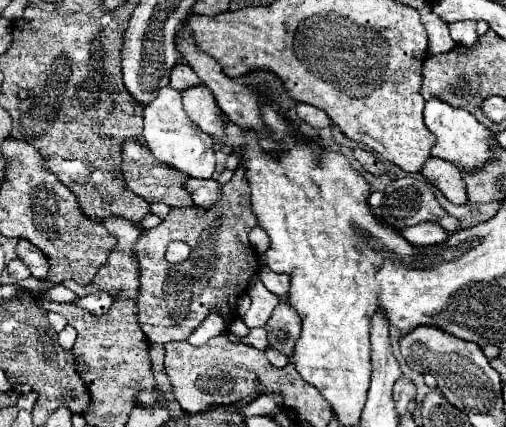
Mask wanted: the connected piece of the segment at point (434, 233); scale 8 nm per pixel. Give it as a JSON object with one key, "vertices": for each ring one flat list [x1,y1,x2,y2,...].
{"vertices":[[422,222,416,226,410,226,402,232,402,236,416,246,428,246,428,244,442,244,448,240,448,230,440,228,436,222]]}

